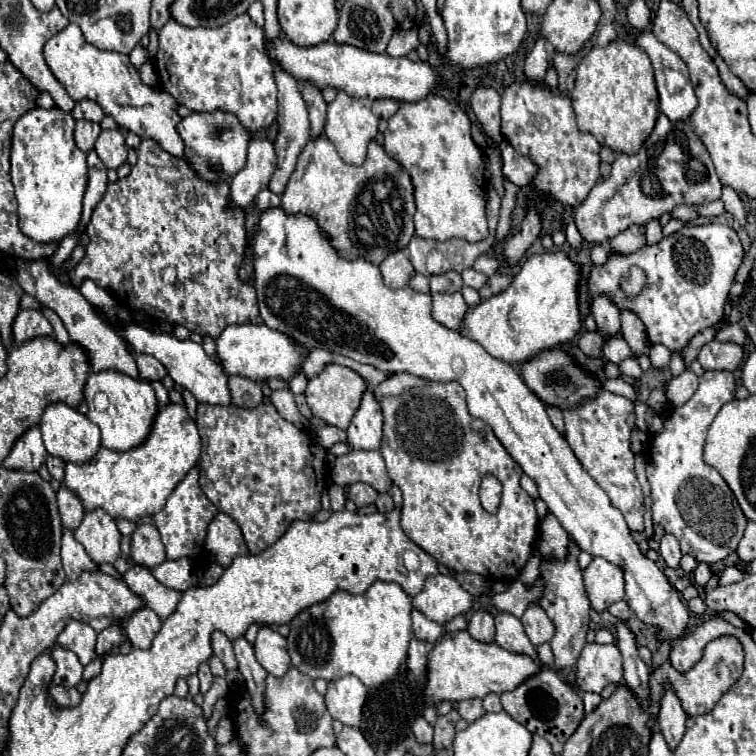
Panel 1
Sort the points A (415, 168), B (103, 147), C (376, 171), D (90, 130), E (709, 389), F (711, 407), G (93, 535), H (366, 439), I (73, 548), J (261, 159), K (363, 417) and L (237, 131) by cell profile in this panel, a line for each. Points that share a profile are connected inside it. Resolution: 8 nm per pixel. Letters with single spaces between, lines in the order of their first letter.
A
B
C
D
E F
G
H K
I
J
L

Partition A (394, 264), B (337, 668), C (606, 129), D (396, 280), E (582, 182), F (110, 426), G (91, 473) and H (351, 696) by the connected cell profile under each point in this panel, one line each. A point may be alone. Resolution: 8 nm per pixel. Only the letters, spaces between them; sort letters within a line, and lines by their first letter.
A D
B
C
E
F
G
H

